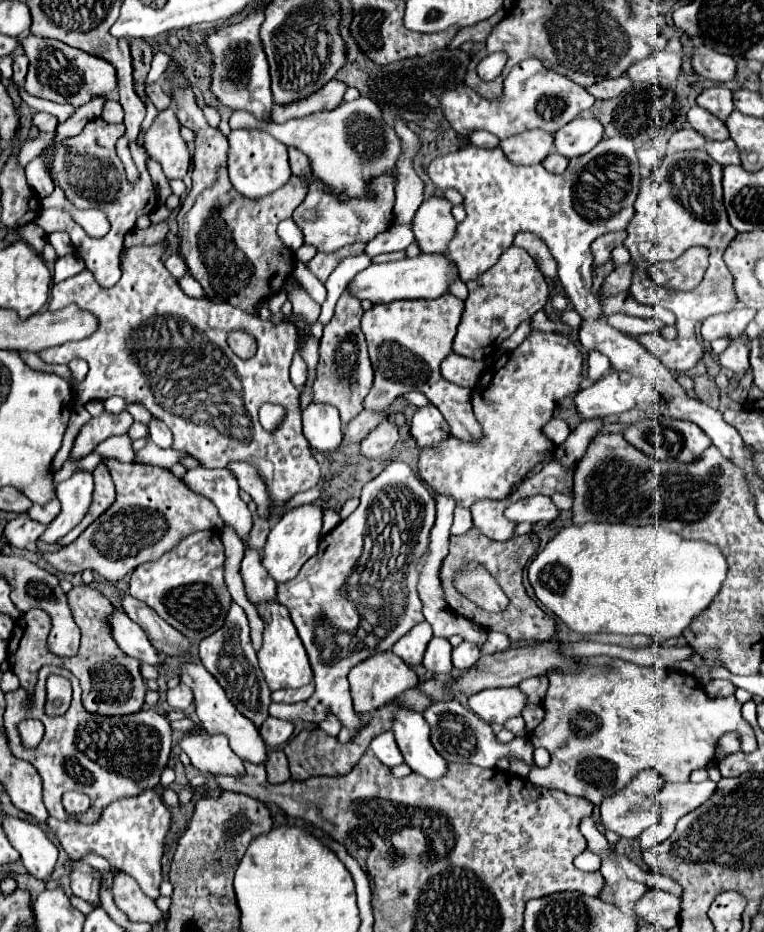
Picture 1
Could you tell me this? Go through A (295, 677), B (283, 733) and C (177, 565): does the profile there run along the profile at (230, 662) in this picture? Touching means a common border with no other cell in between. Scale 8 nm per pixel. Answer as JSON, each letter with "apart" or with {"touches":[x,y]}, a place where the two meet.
{"A":{"touches":[262,672]},"B":{"touches":[264,721]},"C":{"touches":[220,627]}}

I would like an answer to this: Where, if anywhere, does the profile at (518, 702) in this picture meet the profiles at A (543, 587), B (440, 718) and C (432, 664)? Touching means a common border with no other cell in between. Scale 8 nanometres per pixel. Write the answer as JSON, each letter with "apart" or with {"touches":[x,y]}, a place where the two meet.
{"A":"apart","B":{"touches":[477,715]},"C":"apart"}

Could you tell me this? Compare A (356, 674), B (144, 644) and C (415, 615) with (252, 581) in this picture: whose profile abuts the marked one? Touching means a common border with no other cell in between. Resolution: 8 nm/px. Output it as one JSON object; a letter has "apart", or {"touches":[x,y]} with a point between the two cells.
{"A":"apart","B":"apart","C":{"touches":[275,590]}}

